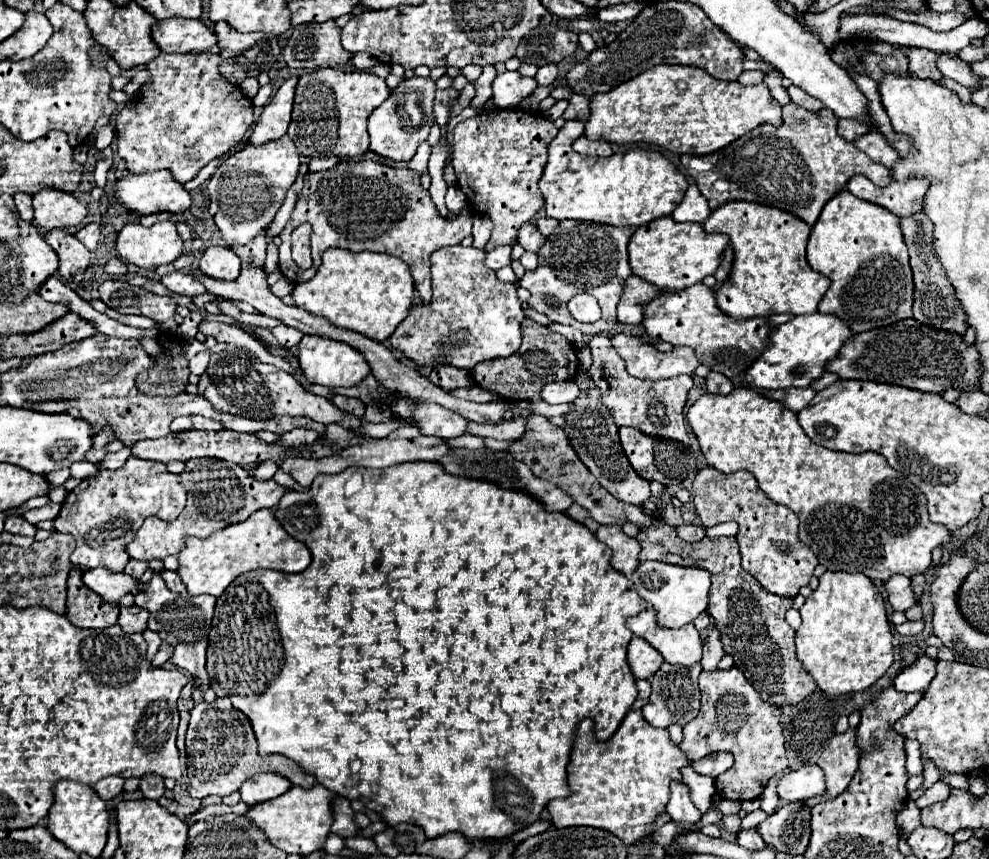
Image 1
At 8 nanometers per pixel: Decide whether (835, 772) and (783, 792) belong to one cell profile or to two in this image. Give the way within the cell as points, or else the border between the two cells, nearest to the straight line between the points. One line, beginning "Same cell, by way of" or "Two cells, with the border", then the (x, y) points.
Two cells, with the border (803, 802), (804, 799), (822, 795), (822, 792), (826, 791), (825, 774), (823, 774), (822, 769), (817, 764)

